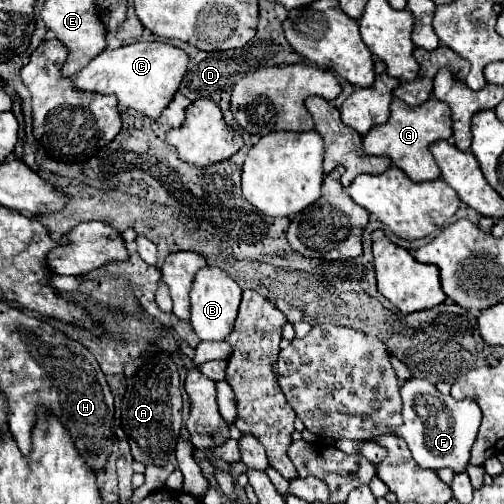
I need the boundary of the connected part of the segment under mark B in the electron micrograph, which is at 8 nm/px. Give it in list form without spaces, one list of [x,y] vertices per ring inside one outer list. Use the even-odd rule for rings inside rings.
[[[204,267],[196,273],[194,287],[190,291],[192,299],[192,327],[202,341],[226,341],[234,329],[234,321],[240,305],[240,287],[218,267]]]

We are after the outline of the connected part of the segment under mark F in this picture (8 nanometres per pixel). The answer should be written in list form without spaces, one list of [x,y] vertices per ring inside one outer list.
[[[408,379],[400,385],[402,395],[402,419],[404,423],[398,427],[396,435],[400,435],[408,449],[412,451],[414,461],[422,469],[442,469],[450,467],[456,473],[462,473],[470,459],[472,443],[476,441],[476,433],[482,421],[480,407],[474,399],[456,401],[450,395],[442,395],[436,385],[428,379]]]

